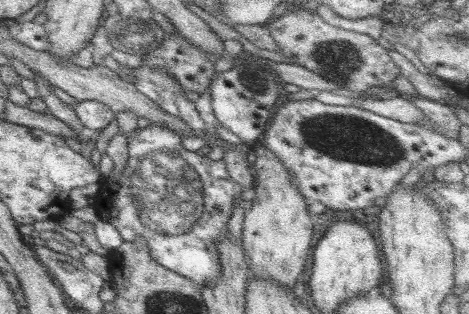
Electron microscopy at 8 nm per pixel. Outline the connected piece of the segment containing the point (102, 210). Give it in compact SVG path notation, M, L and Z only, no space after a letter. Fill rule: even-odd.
M151 124L129 133L126 168L123 173L114 169L107 179L101 177L100 190L97 196L90 199L89 205L97 209L101 221L119 231L124 242L145 238L150 256L165 269L181 274L200 286L212 285L221 271L218 240L227 234L233 201L235 197L241 197L244 189L229 177L222 160L215 162L185 150L184 140L183 135L161 124Z

